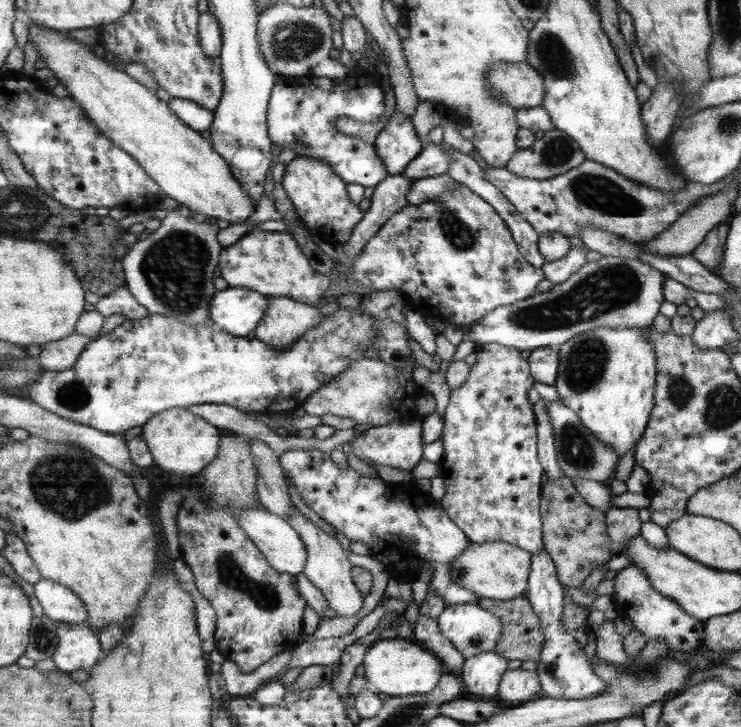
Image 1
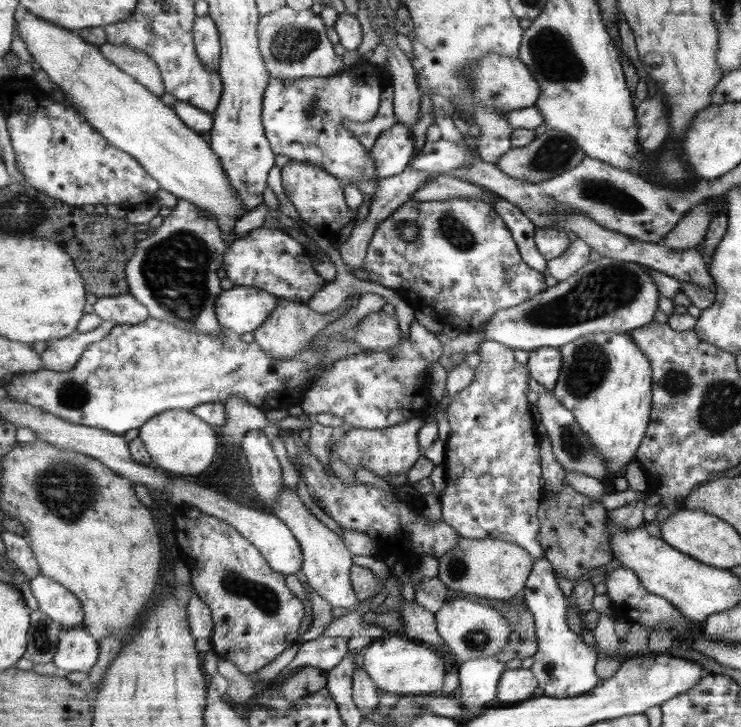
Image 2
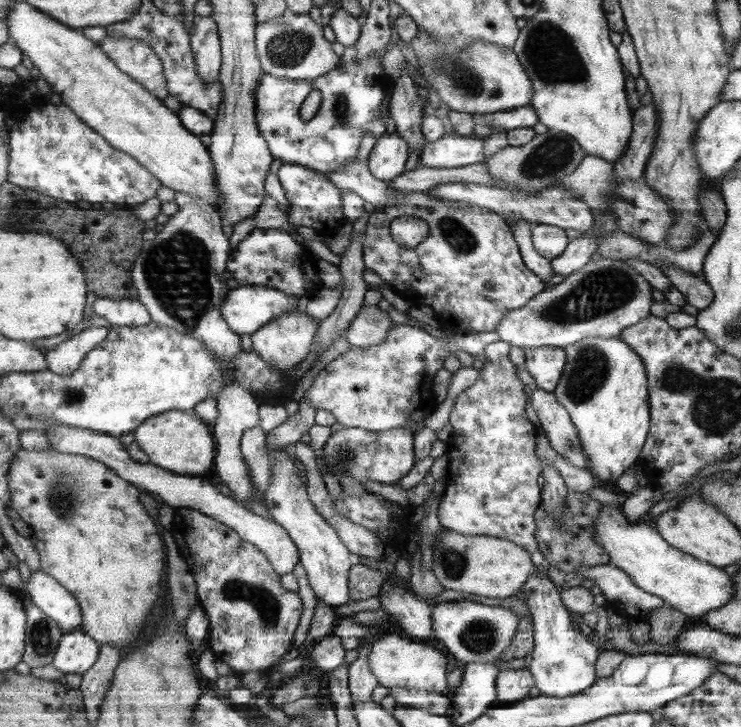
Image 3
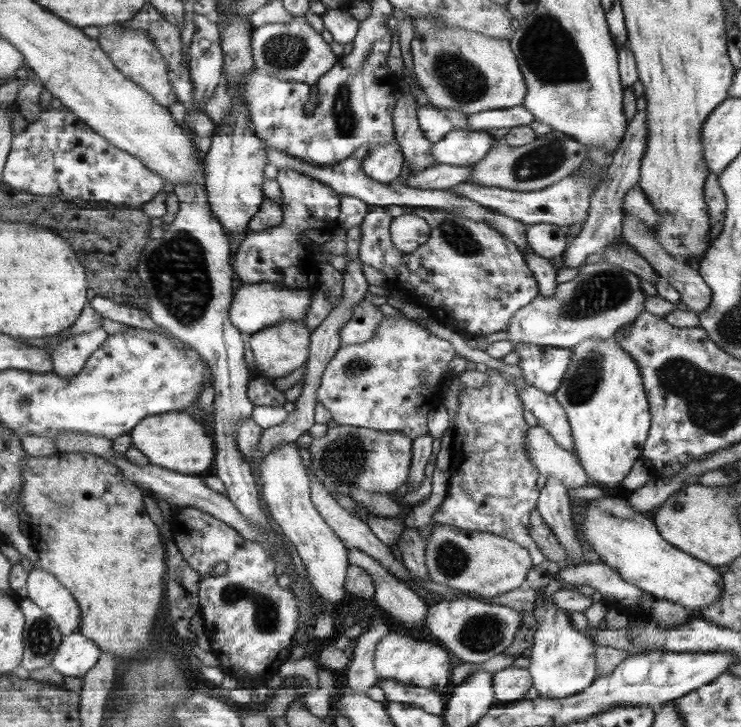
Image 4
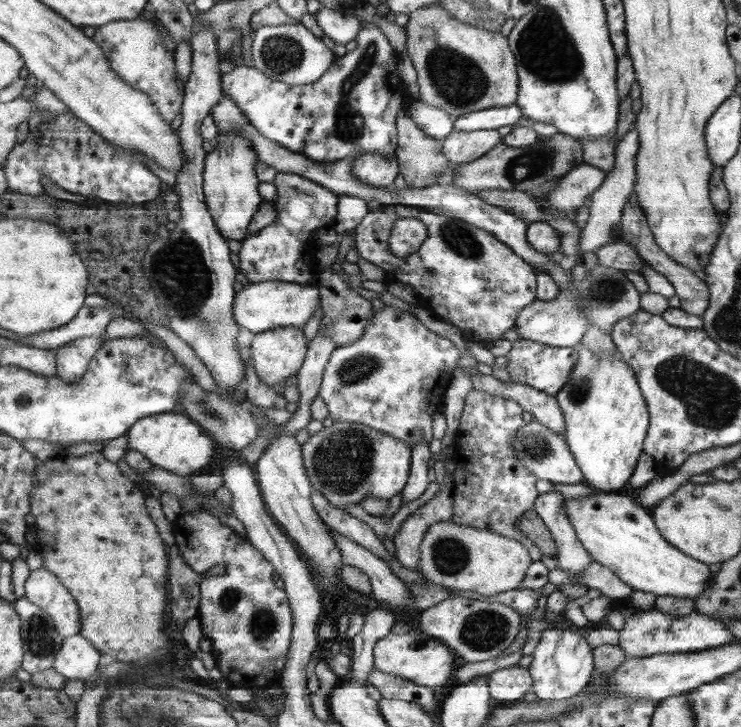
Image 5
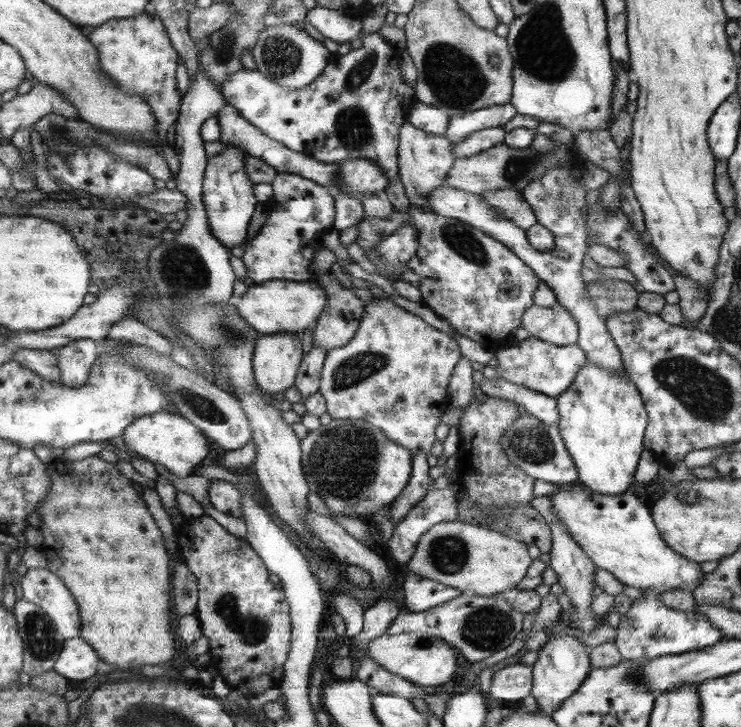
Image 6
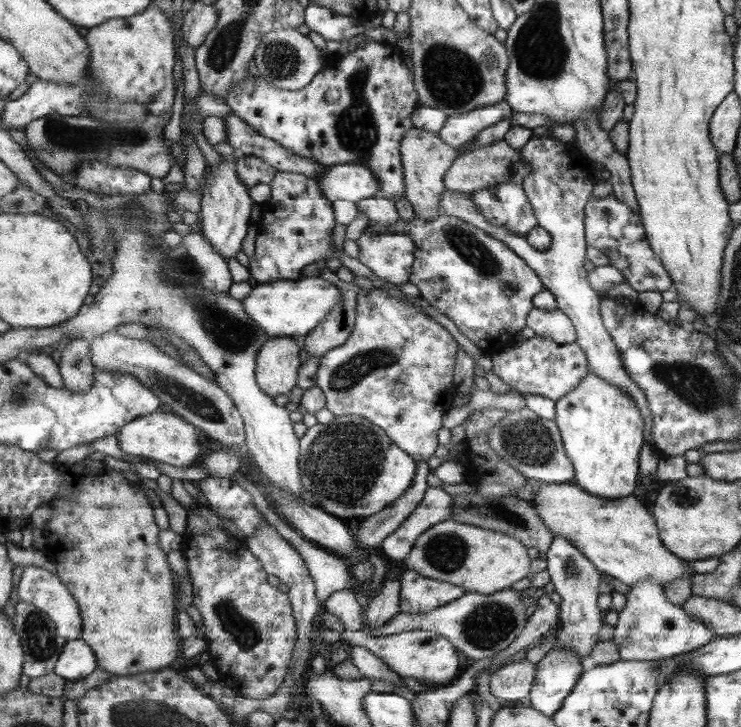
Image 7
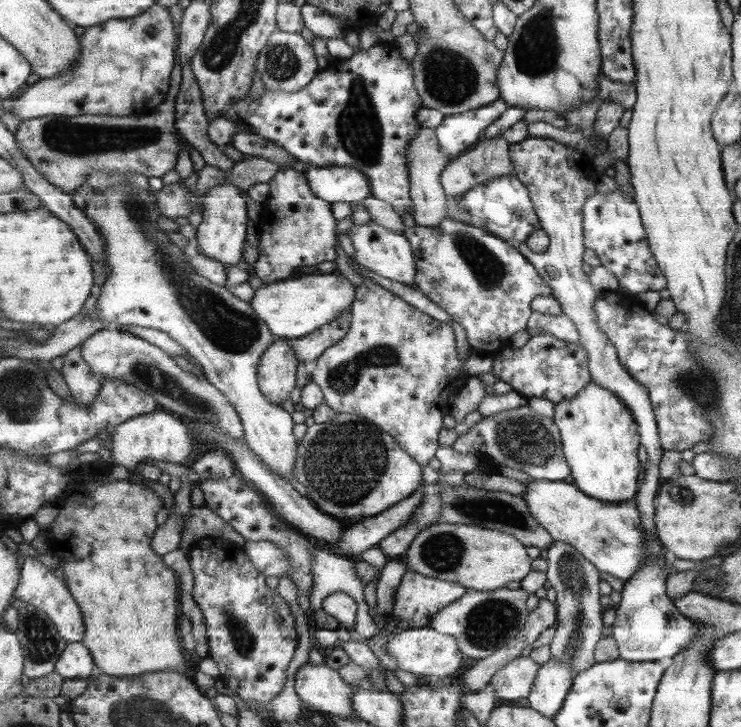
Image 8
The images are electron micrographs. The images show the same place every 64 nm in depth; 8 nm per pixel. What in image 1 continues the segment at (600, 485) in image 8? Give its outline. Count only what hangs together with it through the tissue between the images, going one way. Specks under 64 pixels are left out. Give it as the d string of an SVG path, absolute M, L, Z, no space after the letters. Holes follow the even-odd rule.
M606 328L583 332L570 339L559 351L559 377L555 384L558 398L572 412L575 412L581 423L600 442L609 446L618 456L626 456L635 450L650 422L651 412L655 406L656 357L651 340L647 340L643 328Z

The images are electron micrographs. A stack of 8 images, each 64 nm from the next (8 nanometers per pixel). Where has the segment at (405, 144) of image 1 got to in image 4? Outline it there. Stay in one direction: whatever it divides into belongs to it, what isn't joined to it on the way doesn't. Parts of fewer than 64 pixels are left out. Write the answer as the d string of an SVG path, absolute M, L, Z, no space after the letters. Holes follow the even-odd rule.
M395 140L384 146L372 146L362 159L361 168L380 184L397 183L400 170L404 168L401 146Z

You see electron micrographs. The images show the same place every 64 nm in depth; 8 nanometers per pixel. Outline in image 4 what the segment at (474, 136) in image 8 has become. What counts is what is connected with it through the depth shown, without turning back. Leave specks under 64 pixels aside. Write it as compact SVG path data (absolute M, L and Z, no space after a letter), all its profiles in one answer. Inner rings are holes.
M520 105L502 110L475 112L467 115L467 128L483 131L489 128L514 128L529 125L535 120L527 108Z

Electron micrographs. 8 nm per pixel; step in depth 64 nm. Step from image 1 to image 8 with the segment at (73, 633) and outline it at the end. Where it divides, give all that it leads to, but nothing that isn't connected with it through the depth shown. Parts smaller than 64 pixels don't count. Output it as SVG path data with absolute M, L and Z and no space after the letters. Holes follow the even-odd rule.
M72 642L67 646L60 662L58 662L57 671L64 678L86 679L97 669L95 659L87 645L81 642Z

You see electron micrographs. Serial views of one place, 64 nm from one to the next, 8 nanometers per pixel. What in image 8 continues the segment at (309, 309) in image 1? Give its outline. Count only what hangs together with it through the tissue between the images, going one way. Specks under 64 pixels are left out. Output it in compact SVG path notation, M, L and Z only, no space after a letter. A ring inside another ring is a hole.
M288 339L276 341L260 360L259 388L272 404L281 405L296 388L296 360Z

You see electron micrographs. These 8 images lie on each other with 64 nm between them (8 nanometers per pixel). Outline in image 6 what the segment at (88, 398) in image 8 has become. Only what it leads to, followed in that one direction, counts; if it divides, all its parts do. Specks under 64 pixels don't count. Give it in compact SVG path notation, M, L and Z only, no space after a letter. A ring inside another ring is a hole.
M90 339L75 340L61 349L59 367L63 383L80 388L87 383L90 369L101 356L101 344Z

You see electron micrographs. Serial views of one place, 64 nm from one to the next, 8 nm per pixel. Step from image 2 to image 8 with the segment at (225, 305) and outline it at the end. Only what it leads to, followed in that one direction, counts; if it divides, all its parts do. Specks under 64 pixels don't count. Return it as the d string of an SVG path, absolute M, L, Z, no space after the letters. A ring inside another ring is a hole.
M333 273L320 275L300 275L299 278L286 279L273 283L264 283L254 293L249 304L252 310L268 325L268 328L285 339L302 339L311 332L330 324L346 311L352 308L356 298L356 288L343 276Z

